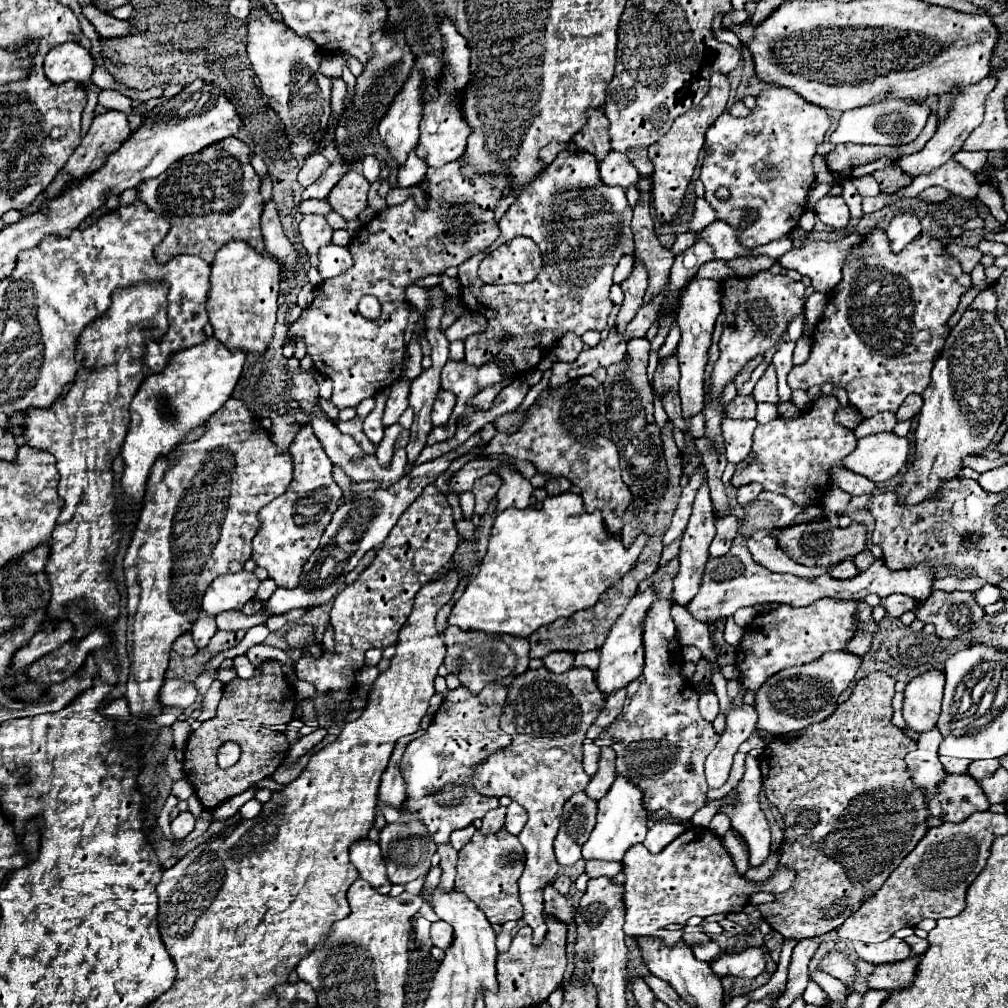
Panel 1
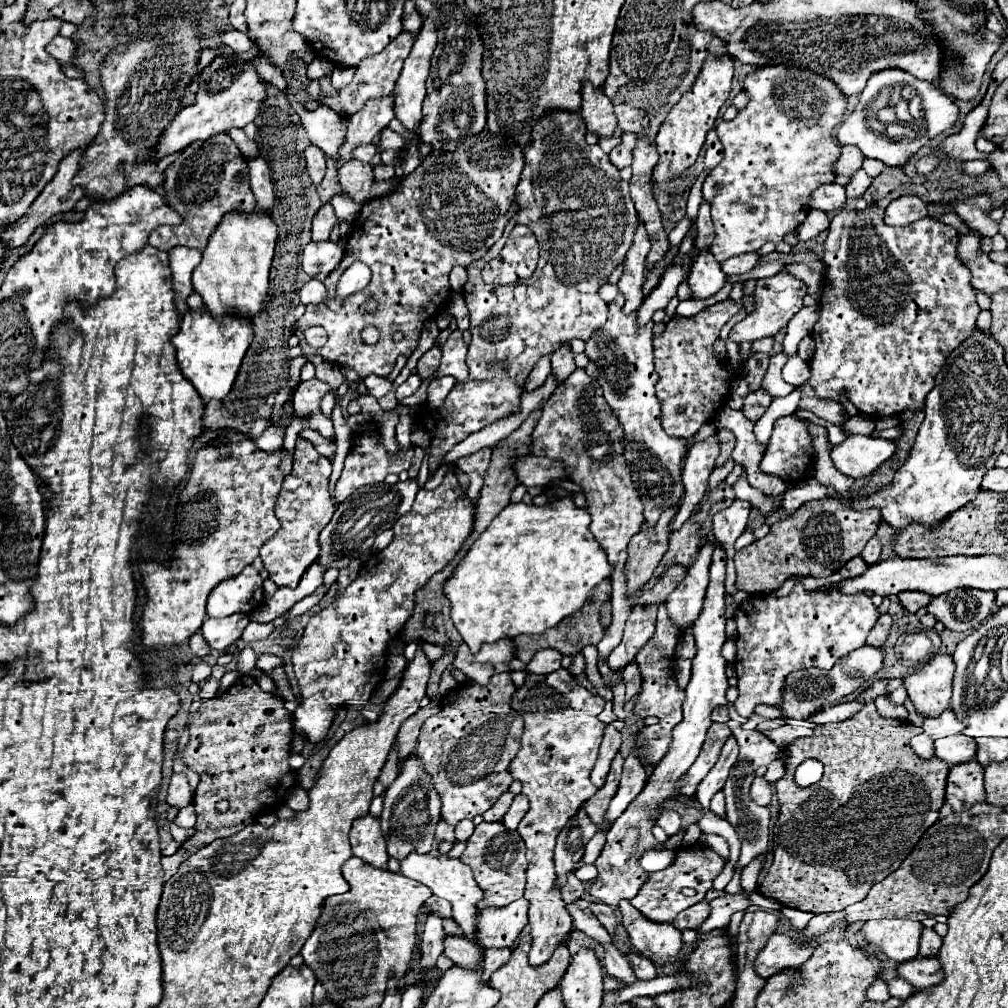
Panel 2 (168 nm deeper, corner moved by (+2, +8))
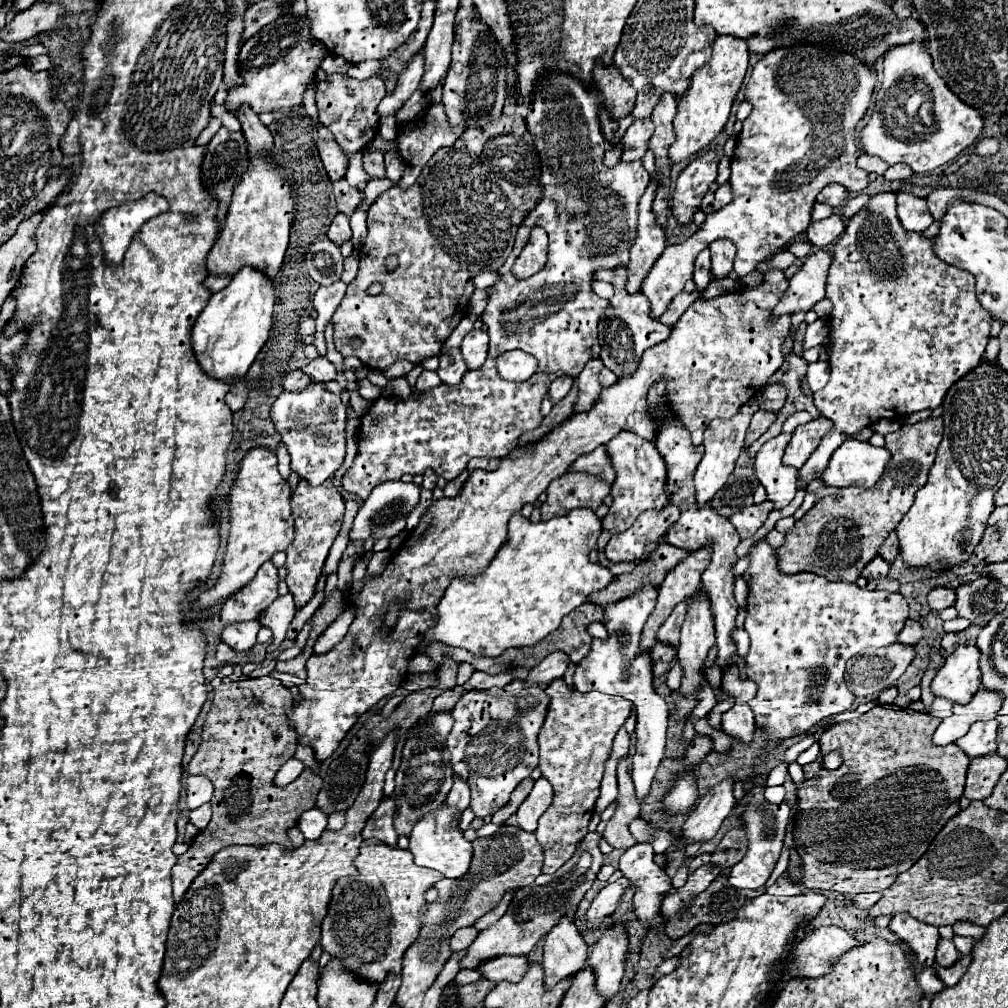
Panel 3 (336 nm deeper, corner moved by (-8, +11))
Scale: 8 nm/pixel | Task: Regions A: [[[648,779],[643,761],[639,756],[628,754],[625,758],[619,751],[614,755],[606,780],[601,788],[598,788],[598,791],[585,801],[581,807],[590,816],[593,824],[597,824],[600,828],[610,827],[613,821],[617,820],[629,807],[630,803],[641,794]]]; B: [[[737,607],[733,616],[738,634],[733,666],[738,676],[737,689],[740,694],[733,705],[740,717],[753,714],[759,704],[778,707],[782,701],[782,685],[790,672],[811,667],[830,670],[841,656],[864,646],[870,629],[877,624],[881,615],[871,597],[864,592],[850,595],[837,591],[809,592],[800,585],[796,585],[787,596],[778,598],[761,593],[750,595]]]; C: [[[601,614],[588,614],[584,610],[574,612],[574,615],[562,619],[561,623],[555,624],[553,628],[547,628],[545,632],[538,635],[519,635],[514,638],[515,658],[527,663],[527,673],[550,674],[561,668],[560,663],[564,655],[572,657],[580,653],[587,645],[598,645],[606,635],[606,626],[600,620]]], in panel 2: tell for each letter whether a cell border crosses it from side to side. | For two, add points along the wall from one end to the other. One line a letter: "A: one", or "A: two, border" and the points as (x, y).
A: two, border (625, 758), (616, 791), (609, 800), (602, 817), (602, 827)
B: one
C: two, border (563, 655), (553, 648), (545, 648), (540, 649), (526, 662)

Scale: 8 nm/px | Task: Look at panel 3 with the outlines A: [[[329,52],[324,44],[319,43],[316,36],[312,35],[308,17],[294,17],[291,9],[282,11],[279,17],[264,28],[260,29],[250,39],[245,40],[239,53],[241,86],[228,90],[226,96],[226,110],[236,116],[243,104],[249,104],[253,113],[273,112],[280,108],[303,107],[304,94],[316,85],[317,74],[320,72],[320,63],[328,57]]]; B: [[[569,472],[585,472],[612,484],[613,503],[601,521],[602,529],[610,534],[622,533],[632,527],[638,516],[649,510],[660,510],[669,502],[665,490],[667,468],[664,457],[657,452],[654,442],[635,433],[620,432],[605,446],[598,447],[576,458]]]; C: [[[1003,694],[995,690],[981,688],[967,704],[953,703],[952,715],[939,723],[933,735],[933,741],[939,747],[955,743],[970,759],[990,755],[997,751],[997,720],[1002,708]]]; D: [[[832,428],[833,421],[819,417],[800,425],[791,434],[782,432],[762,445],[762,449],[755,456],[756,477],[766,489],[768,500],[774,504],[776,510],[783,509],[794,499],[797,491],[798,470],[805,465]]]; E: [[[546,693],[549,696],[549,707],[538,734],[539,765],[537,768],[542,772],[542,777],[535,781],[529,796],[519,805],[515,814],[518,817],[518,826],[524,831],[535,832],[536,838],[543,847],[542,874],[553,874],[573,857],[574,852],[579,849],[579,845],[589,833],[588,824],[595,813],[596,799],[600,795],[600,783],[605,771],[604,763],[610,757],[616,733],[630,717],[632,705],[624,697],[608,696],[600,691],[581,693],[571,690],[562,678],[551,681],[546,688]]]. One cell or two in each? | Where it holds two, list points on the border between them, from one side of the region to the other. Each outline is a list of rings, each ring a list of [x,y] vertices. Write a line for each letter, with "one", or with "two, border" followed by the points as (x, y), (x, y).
A: one
B: two, border (605, 446), (615, 472), (615, 479), (612, 484)
C: two, border (996, 719), (976, 720), (954, 742)
D: two, border (791, 434), (781, 460), (797, 471)
E: two, border (541, 777), (551, 785), (553, 795), (551, 802), (539, 817), (535, 831)

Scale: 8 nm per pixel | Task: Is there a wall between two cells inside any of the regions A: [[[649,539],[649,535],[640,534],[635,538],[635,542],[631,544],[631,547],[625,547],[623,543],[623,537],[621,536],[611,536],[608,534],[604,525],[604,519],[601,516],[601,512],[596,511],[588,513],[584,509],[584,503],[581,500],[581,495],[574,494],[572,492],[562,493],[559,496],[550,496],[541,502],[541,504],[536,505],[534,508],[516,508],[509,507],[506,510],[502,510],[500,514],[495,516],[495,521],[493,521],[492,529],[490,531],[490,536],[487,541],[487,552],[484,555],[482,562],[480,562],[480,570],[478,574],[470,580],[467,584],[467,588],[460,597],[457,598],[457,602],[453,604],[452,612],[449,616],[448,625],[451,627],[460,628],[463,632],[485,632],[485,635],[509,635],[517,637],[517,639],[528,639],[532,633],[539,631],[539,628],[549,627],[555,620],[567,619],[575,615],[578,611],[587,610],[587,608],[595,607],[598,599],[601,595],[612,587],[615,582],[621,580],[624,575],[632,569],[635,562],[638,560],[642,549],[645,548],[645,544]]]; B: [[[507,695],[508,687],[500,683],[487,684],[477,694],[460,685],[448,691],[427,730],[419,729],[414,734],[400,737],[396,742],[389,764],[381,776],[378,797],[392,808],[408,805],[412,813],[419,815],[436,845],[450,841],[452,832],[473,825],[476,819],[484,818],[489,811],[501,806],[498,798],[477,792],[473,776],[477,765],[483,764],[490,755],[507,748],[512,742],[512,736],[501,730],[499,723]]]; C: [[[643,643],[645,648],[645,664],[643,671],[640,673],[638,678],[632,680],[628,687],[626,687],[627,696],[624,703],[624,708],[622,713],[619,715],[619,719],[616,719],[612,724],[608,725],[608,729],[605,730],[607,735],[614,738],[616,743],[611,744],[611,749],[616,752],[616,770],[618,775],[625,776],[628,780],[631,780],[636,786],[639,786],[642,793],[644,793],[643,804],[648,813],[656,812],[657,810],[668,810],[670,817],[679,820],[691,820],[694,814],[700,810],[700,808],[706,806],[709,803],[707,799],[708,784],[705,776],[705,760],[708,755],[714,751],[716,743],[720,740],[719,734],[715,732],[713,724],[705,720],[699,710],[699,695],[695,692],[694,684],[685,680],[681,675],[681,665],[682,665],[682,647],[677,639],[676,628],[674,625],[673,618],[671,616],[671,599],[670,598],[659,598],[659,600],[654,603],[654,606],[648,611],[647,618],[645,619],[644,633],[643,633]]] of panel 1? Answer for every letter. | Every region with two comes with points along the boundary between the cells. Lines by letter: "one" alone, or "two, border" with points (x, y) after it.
A: one
B: two, border (424, 730), (406, 746), (401, 755), (399, 770), (405, 782), (405, 804)
C: one

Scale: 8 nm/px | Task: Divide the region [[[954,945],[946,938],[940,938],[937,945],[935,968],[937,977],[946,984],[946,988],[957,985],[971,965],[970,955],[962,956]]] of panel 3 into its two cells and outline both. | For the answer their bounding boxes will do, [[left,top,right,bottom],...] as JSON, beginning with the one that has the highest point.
[[935,938,962,967],[935,955,971,987]]

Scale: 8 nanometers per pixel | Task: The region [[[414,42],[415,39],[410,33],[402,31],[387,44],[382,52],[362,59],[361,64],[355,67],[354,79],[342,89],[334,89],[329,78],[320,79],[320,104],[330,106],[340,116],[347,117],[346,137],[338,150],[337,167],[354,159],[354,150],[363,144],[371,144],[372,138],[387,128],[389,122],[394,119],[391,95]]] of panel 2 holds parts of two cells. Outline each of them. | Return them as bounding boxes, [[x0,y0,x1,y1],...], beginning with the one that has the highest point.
[[320,31,415,117],[337,96,393,167]]

